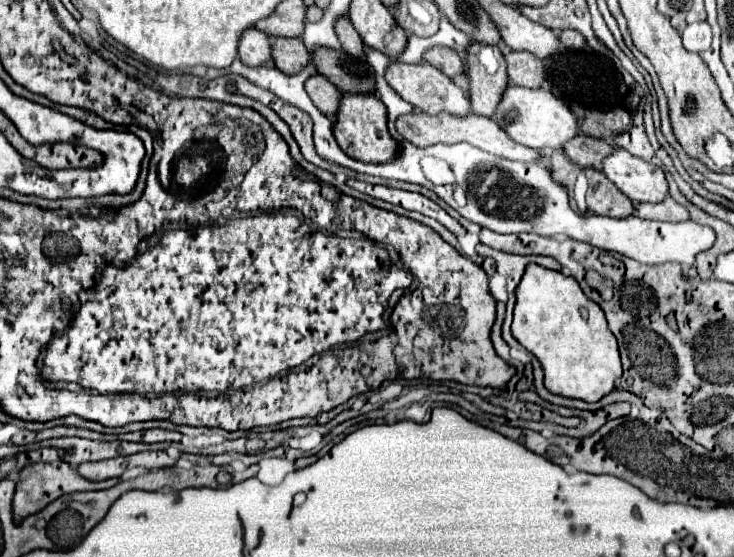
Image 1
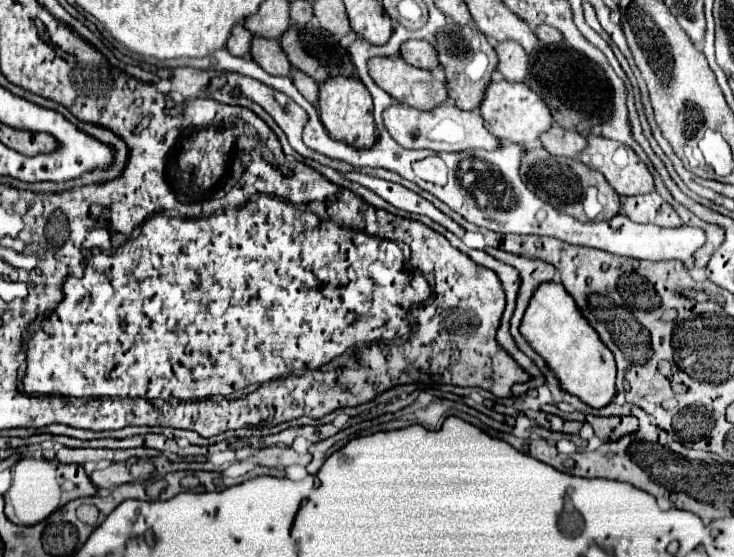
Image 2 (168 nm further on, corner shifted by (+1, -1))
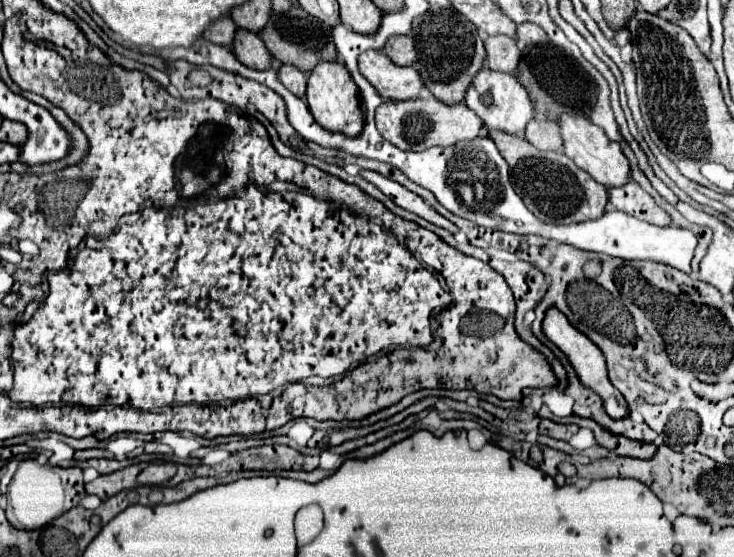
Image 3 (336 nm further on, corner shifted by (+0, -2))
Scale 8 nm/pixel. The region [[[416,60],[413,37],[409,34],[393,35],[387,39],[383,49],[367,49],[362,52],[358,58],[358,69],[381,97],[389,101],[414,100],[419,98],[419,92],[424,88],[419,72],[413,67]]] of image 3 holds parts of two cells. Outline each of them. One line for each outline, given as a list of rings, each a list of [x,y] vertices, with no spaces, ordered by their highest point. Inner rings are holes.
[[[409,34],[390,36],[382,51],[398,66],[414,66],[417,60],[413,37]]]
[[[367,49],[358,58],[359,73],[369,81],[377,93],[391,101],[414,100],[419,98],[419,92],[424,88],[420,74],[413,66],[398,66],[389,59],[382,49]]]

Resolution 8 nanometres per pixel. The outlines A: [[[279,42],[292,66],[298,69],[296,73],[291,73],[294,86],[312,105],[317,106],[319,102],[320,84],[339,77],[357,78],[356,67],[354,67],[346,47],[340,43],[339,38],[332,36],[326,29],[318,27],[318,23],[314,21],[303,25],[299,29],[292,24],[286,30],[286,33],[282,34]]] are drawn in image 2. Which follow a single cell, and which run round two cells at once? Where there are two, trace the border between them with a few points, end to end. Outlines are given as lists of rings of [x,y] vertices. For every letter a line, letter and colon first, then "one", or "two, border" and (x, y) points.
A: two, border (298, 70), (302, 70), (319, 84)

